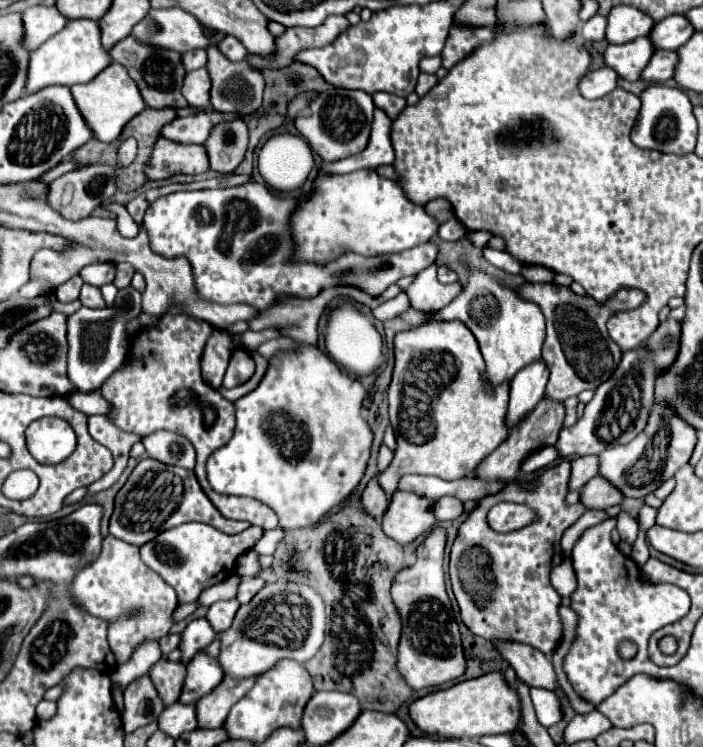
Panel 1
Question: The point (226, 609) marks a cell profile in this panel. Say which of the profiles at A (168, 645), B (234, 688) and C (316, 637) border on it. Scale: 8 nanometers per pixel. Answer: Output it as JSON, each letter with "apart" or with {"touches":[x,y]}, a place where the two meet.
{"A":"apart","B":"apart","C":{"touches":[231,622]}}

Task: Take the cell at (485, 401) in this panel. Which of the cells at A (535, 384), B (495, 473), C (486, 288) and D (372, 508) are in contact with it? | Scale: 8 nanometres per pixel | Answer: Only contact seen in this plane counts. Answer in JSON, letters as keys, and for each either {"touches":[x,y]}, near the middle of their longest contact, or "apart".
{"A":{"touches":[507,407]},"B":{"touches":[493,450]},"C":{"touches":[477,345]},"D":{"touches":[382,486]}}

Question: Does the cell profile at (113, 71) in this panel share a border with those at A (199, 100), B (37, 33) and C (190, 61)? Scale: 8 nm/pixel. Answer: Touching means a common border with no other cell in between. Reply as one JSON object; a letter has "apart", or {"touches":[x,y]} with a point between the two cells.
{"A":"apart","B":"apart","C":"apart"}

